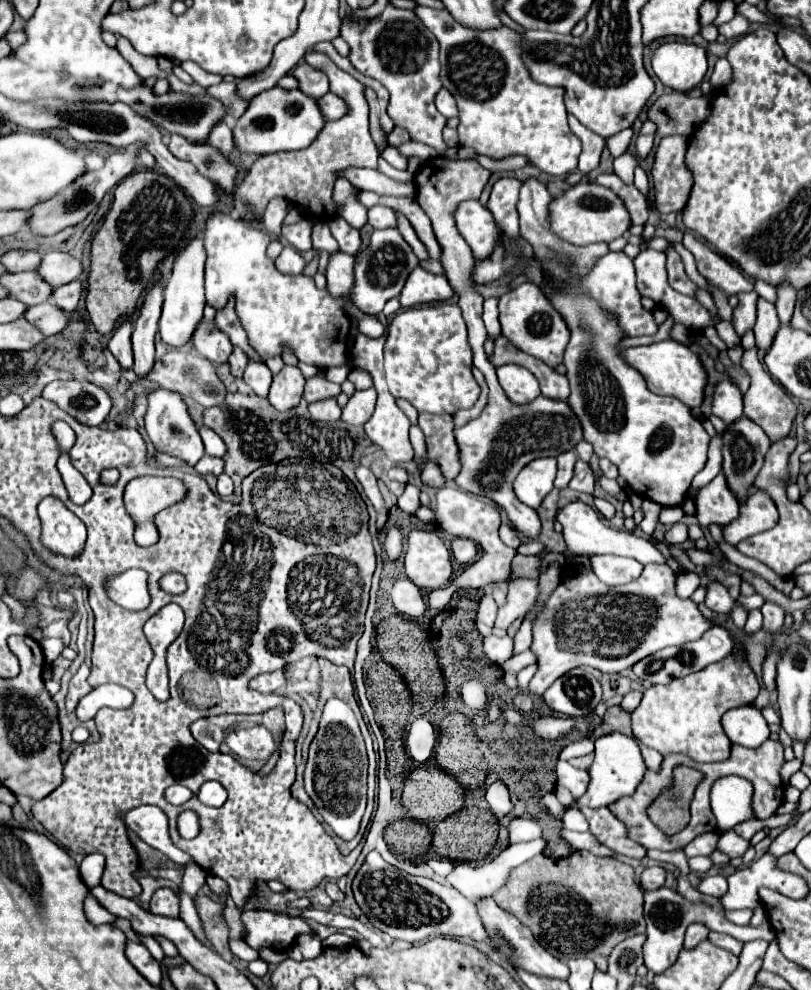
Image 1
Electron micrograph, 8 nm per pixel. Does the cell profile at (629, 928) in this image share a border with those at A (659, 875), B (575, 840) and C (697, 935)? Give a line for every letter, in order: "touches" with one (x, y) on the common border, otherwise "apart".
A: touches (637, 884)
B: touches (594, 855)
C: apart

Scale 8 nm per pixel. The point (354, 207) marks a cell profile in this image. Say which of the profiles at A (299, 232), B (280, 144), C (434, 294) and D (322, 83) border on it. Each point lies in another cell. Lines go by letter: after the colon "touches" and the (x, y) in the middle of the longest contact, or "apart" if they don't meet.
A: apart
B: apart
C: apart
D: apart

